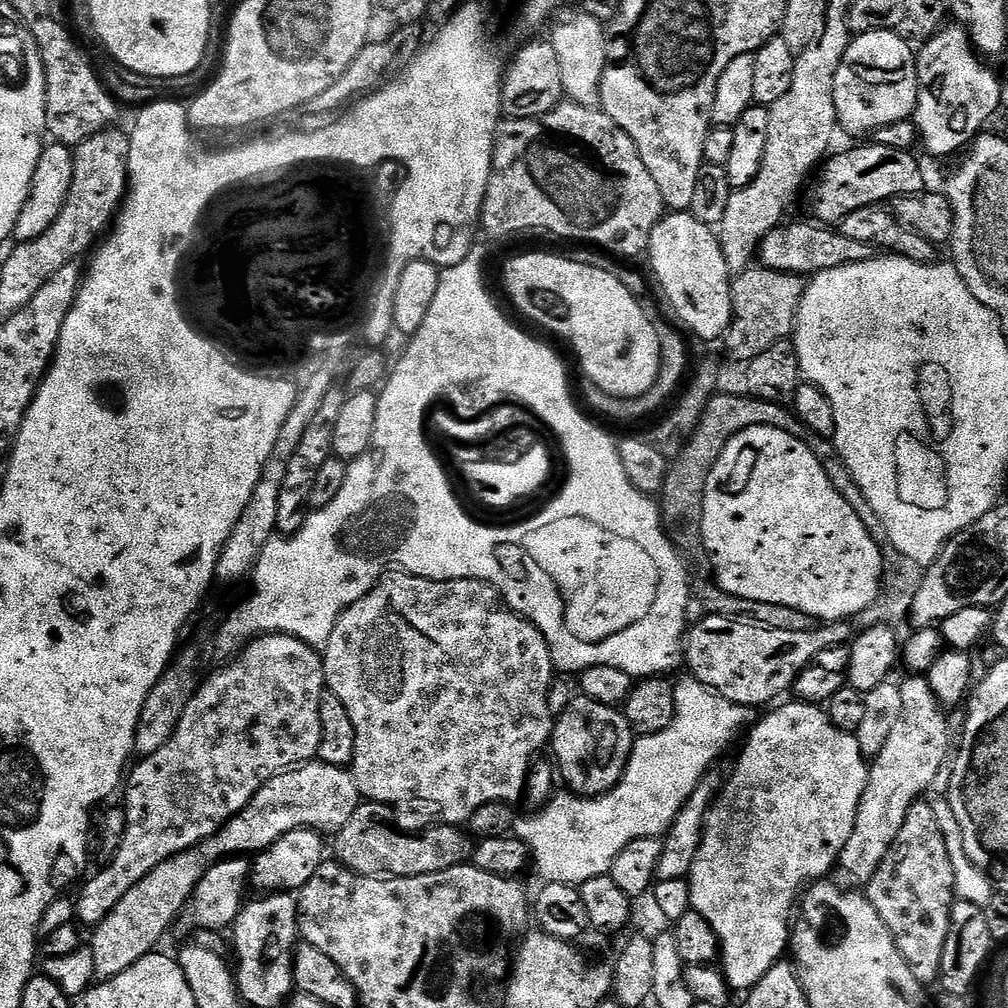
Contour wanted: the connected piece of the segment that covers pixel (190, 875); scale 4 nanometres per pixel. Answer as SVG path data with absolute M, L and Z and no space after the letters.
M309 762L271 780L258 792L251 803L246 805L229 824L225 824L216 835L209 840L204 840L199 847L192 848L191 851L183 852L178 856L172 856L154 870L150 870L150 874L146 874L146 878L142 878L142 882L138 882L126 894L126 898L122 898L122 902L118 902L118 906L114 906L114 910L110 910L110 914L104 921L95 925L93 932L96 933L92 936L90 947L94 954L96 980L100 982L113 980L118 974L130 970L130 966L134 966L134 962L157 951L159 944L156 943L167 934L171 924L173 927L177 923L180 913L188 905L192 893L196 891L198 882L208 873L213 864L217 864L219 860L248 854L244 852L252 852L251 854L265 852L271 844L278 842L278 838L299 828L315 828L321 834L335 834L346 826L346 822L350 822L354 810L361 803L362 797L356 785L356 777L348 768L330 766L323 762Z

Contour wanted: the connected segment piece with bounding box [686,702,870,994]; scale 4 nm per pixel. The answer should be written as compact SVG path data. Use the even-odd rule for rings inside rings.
M812 702L795 703L781 703L776 706L781 706L781 708L773 707L771 709L773 712L769 716L761 715L751 731L747 733L747 736L749 735L748 745L745 746L744 754L741 756L732 777L729 778L728 786L720 798L720 805L716 808L716 824L710 825L709 823L703 829L700 849L697 851L691 870L686 875L690 898L692 899L691 911L702 914L702 918L706 918L706 922L710 922L714 934L720 940L719 959L724 960L722 971L724 977L728 979L728 987L735 991L737 988L741 994L747 993L775 964L781 963L785 959L790 948L790 925L794 920L794 905L805 886L827 877L824 875L832 867L834 869L837 867L840 852L846 846L846 842L854 830L856 812L860 808L860 799L868 785L870 764L855 735L850 732L843 732L838 726L834 726L823 707Z

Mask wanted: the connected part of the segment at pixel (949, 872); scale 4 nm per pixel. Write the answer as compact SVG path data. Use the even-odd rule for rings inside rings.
M924 798L917 800L902 830L898 830L898 838L894 838L886 858L866 881L869 902L874 910L878 910L878 918L882 918L890 930L902 958L922 986L935 985L940 978L942 954L950 930L954 903L952 887L956 884L957 868L938 830L932 804L926 801Z

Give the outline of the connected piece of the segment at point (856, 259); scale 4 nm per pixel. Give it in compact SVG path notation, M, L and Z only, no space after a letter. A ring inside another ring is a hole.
M785 223L776 229L763 244L760 245L758 260L771 272L787 272L789 276L815 278L822 272L838 270L851 264L858 264L873 259L874 250L868 244L853 242L839 230L833 230L819 223L791 224Z

